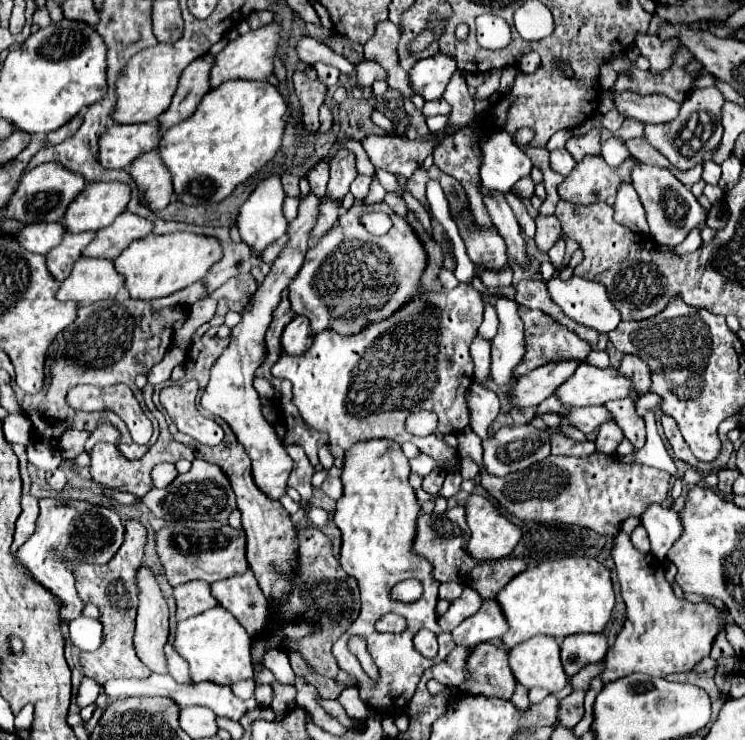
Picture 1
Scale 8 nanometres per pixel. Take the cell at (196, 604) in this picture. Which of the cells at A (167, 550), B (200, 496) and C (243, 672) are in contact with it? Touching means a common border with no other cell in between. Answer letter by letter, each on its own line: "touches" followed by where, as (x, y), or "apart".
A: touches (193, 580)
B: apart
C: touches (197, 614)

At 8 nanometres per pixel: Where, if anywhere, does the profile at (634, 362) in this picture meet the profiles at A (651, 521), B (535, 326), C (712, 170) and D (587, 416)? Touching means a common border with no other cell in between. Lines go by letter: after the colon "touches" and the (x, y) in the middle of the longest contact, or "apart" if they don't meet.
A: apart
B: apart
C: apart
D: apart

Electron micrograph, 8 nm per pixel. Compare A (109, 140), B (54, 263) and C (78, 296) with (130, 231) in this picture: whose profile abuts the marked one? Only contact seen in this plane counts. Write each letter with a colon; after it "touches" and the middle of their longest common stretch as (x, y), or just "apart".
A: apart
B: touches (87, 244)
C: touches (97, 257)

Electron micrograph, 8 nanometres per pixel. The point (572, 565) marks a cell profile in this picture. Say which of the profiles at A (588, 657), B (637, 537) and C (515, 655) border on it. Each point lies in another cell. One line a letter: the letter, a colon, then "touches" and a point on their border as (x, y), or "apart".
A: touches (581, 632)
B: apart
C: touches (533, 636)

